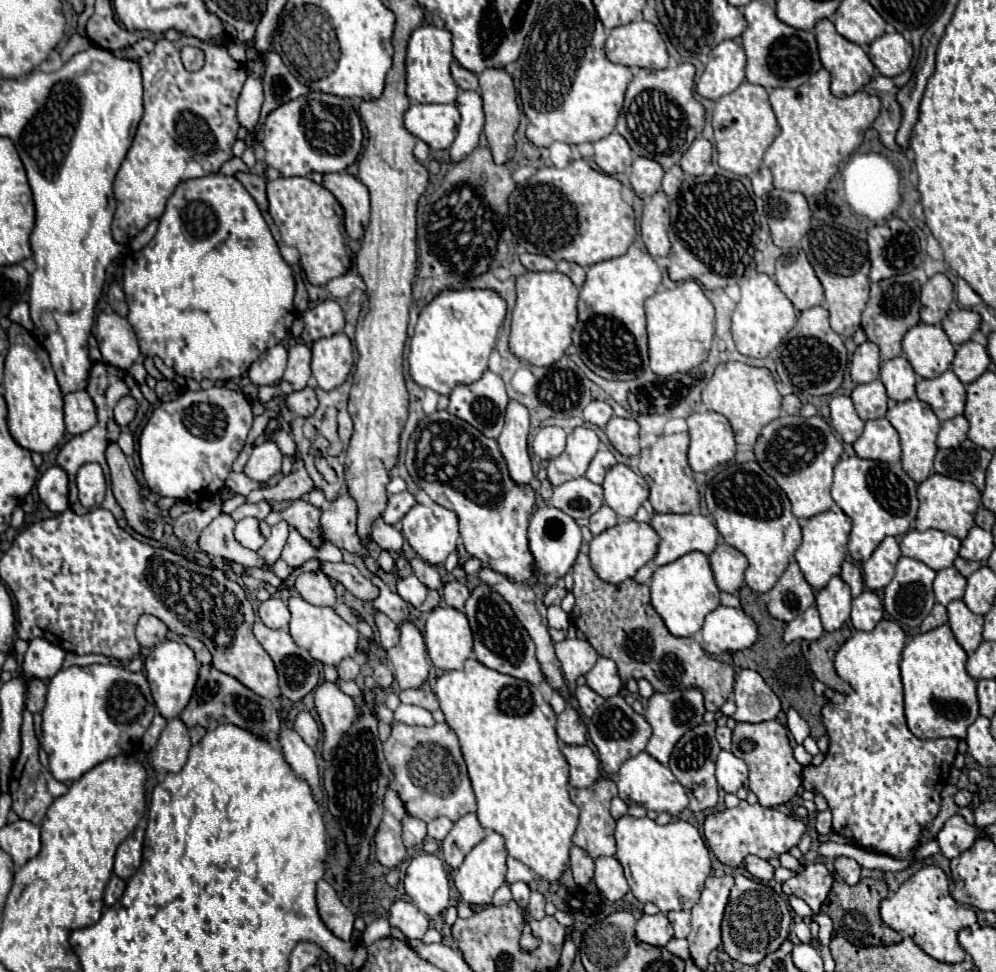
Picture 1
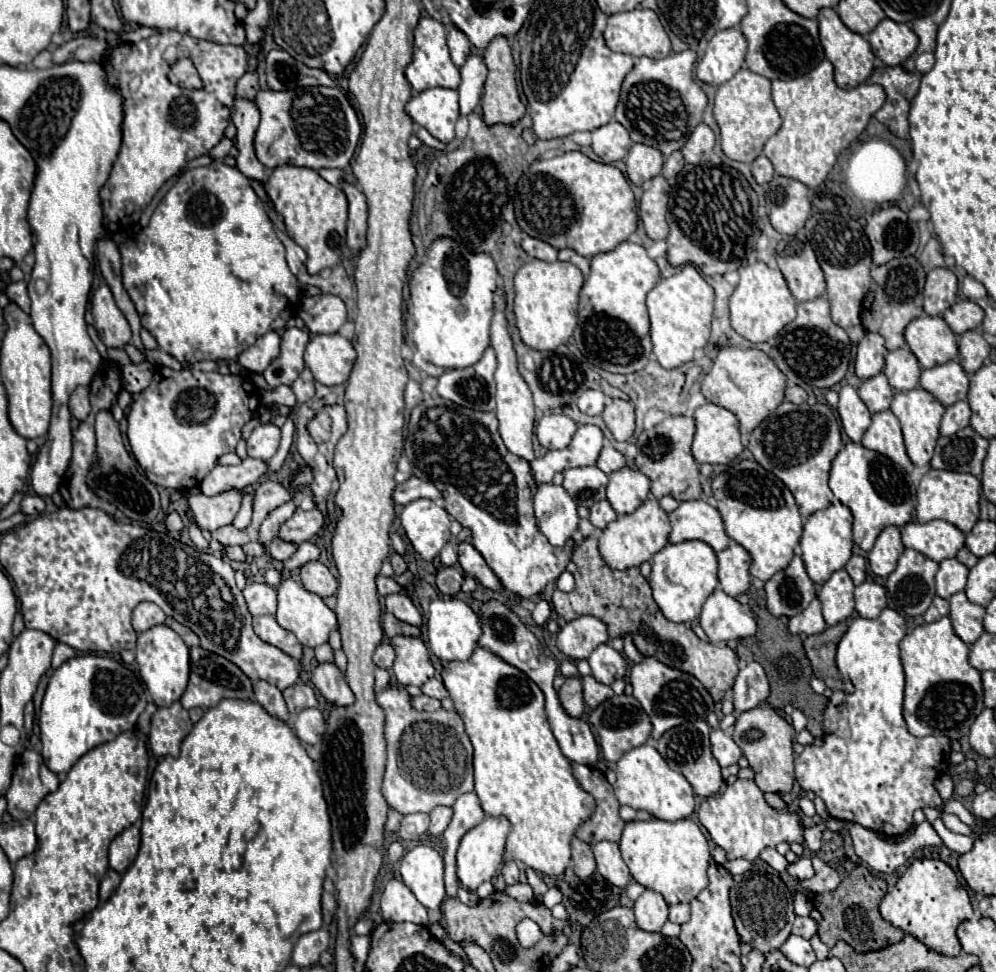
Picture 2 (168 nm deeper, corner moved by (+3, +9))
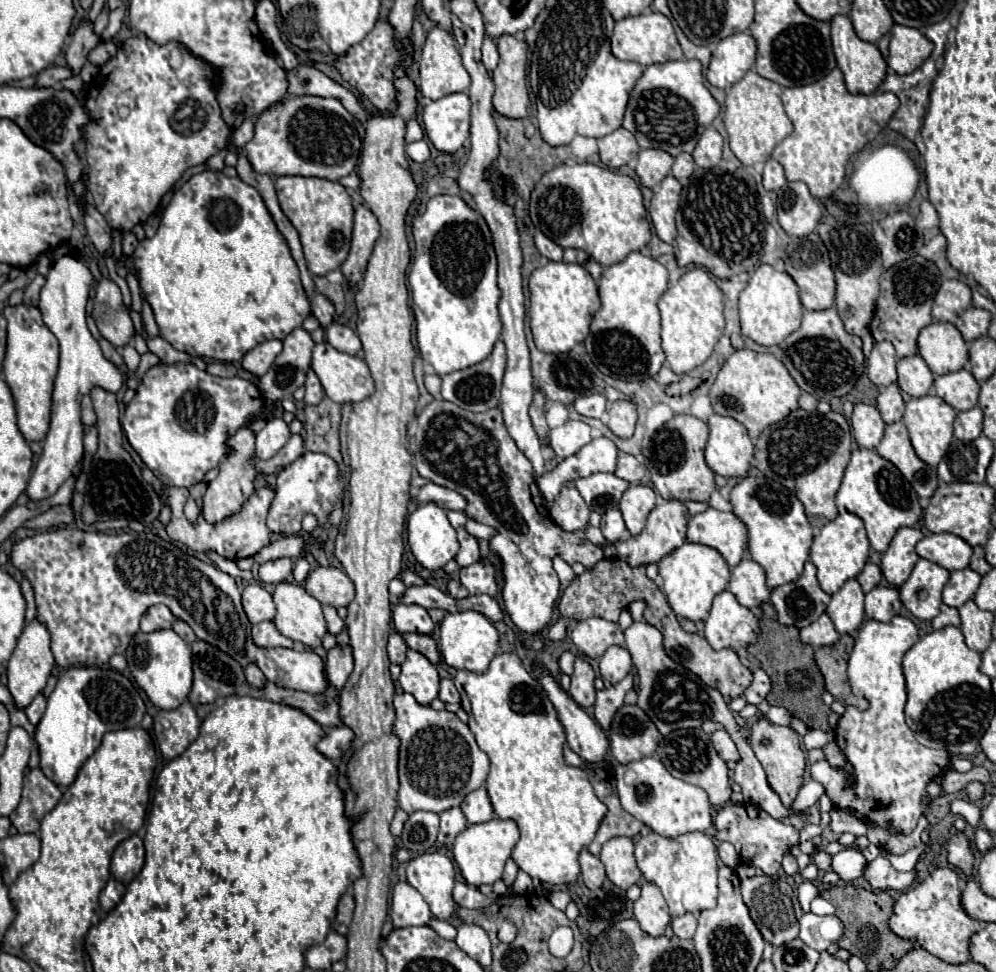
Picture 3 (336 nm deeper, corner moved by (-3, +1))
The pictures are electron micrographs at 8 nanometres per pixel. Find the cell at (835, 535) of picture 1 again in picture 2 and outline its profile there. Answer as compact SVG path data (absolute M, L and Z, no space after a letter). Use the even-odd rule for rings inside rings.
M841 502L827 506L825 510L817 510L813 512L805 526L803 526L803 536L801 536L801 556L803 556L803 564L809 572L809 578L815 584L823 584L825 580L829 580L829 576L835 570L841 570L845 566L845 562L849 560L849 556L853 554L853 540L851 540L851 510L847 506L843 506Z

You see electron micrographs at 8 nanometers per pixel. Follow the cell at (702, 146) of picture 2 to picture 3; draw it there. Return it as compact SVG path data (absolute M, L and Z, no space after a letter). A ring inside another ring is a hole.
M709 126L693 150L693 160L701 168L713 168L721 162L721 150L723 150L723 138L713 126Z

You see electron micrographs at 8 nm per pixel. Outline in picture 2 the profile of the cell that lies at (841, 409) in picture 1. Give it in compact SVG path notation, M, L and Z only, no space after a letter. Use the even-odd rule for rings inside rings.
M843 386L839 390L839 404L837 404L837 412L843 424L845 434L853 440L859 442L863 432L869 428L871 424L871 412L867 410L867 406L863 404L863 400L859 398L857 390L851 386Z

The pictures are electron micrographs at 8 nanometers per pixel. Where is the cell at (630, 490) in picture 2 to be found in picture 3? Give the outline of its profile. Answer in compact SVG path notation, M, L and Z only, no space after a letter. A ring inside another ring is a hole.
M631 486L623 494L619 510L623 512L623 520L631 536L637 536L643 530L645 520L653 508L655 508L655 492L649 486Z

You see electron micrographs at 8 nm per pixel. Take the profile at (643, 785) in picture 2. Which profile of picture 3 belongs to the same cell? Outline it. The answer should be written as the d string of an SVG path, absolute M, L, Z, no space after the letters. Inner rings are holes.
M653 756L643 758L639 762L631 762L627 766L617 764L615 778L617 778L617 790L619 790L623 808L661 836L675 838L675 836L681 836L687 832L705 832L713 824L711 802L707 800L707 792L703 792L703 788L699 788L699 786L673 778L667 772L667 768ZM627 770L633 772L631 782L625 782Z

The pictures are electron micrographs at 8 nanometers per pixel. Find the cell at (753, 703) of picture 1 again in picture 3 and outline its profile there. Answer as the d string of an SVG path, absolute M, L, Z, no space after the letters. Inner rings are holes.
M759 668L757 672L753 672L753 682L751 682L751 686L747 688L747 692L745 692L745 700L747 700L749 704L759 704L759 702L767 696L769 690L771 690L771 680L769 680L769 676Z

